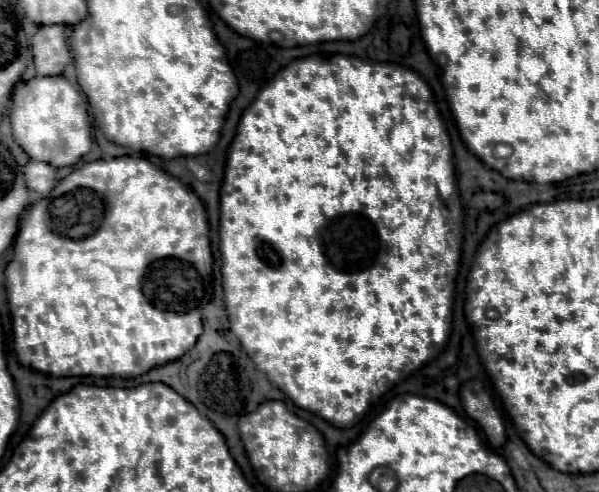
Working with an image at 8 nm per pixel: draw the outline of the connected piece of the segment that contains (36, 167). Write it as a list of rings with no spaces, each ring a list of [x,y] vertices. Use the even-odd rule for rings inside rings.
[[[31,160],[27,166],[23,166],[27,188],[41,194],[41,196],[47,196],[53,190],[53,186],[57,182],[55,172],[57,170],[45,162],[33,162]]]

